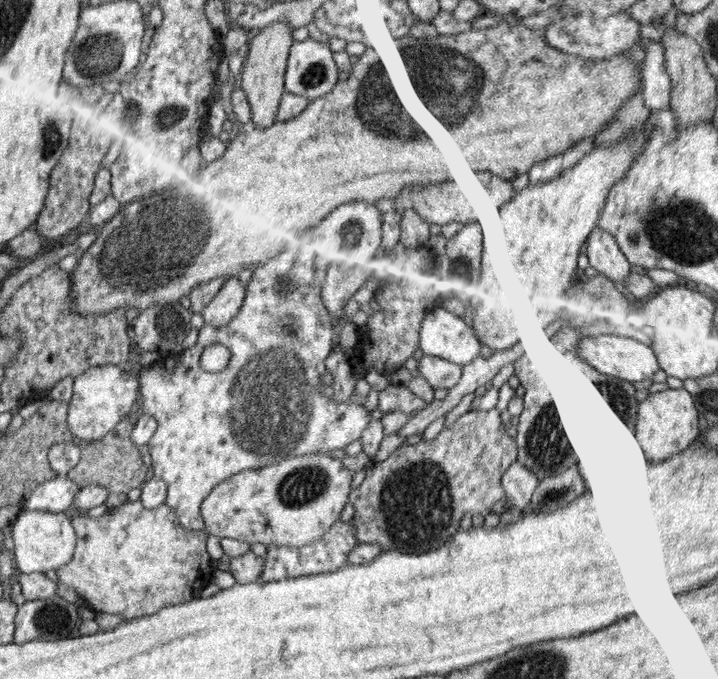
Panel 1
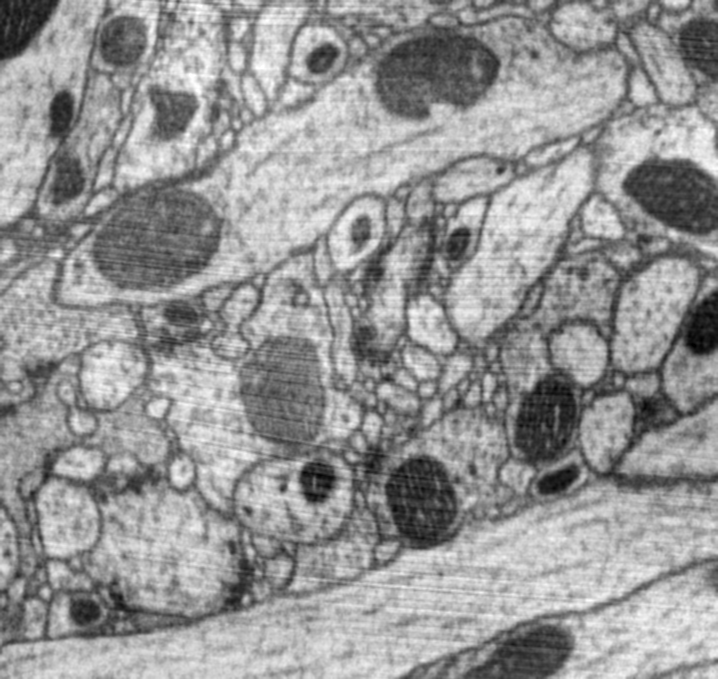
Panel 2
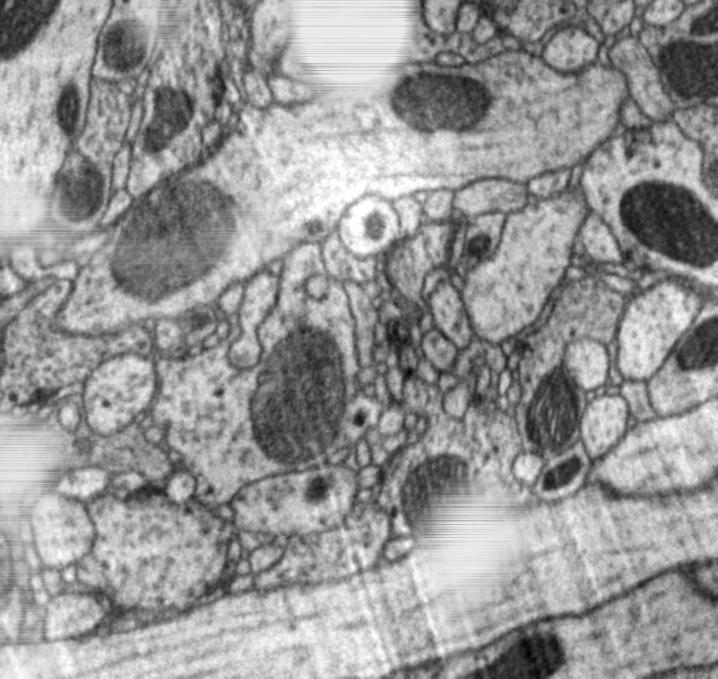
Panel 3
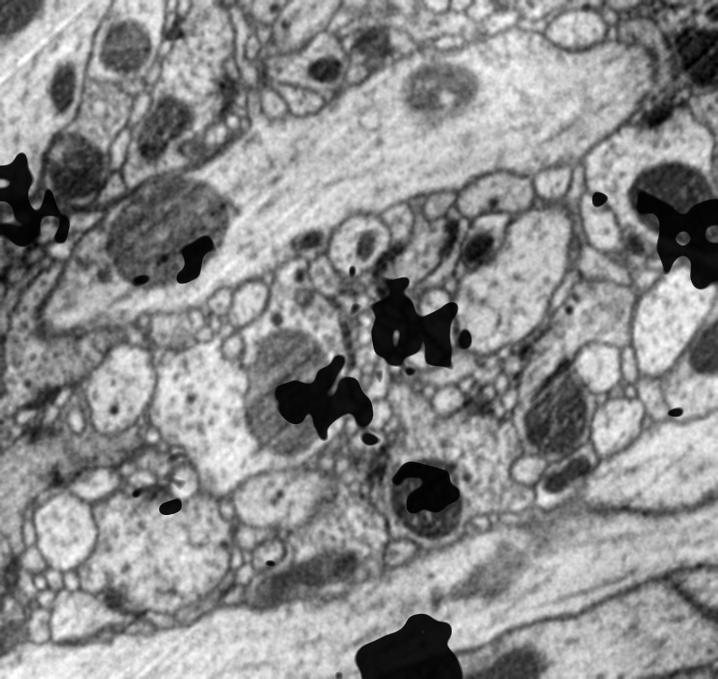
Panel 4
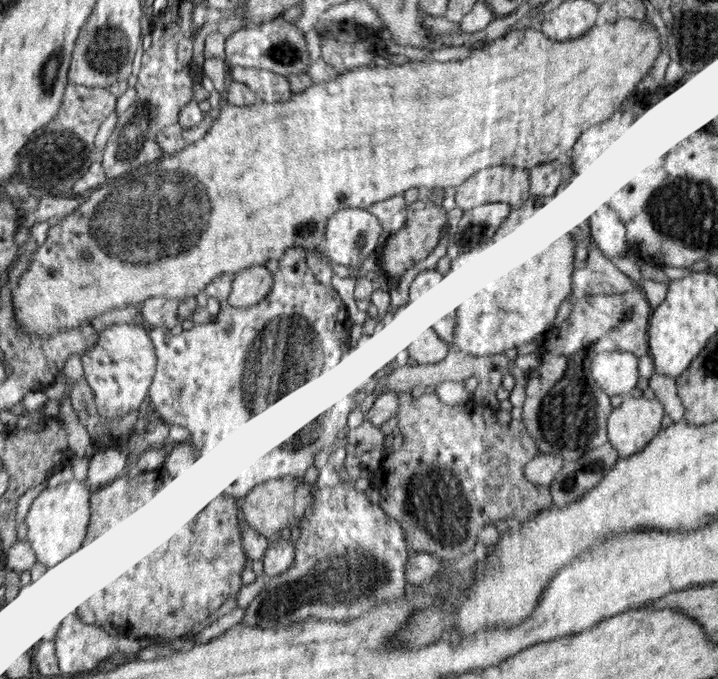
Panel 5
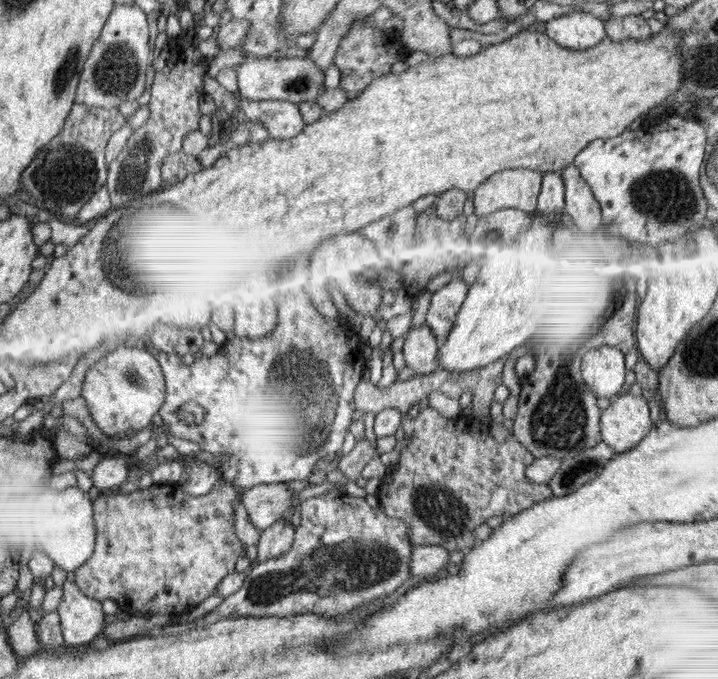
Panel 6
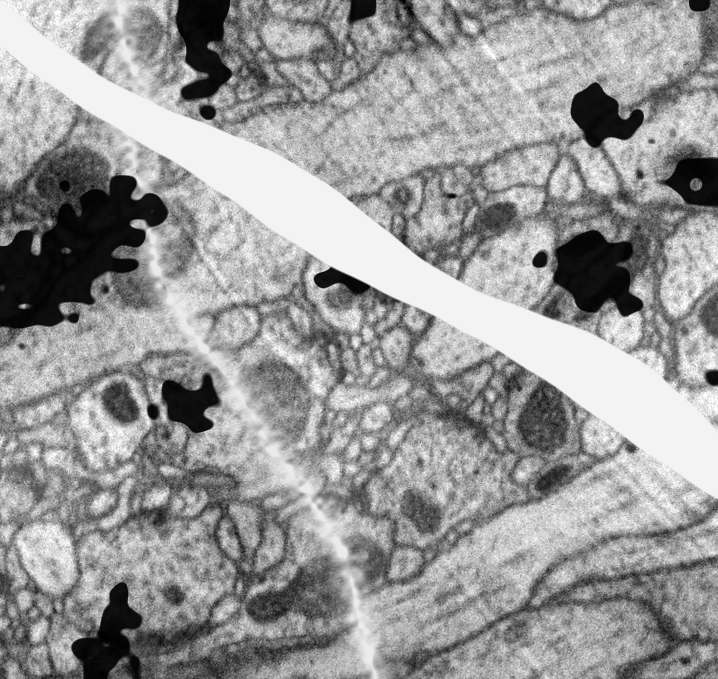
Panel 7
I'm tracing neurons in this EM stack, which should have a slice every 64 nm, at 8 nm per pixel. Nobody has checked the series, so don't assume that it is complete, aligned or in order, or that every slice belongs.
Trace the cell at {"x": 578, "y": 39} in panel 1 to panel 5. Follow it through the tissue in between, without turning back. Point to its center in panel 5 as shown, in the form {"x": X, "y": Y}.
{"x": 571, "y": 18}

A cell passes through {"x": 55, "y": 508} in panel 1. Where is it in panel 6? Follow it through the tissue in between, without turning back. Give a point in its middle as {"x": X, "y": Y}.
{"x": 112, "y": 473}

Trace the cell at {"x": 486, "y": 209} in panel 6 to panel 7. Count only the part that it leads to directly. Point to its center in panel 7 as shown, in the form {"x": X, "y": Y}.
{"x": 531, "y": 165}

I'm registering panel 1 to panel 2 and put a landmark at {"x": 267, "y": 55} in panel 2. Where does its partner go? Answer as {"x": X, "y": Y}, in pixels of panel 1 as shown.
{"x": 261, "y": 72}

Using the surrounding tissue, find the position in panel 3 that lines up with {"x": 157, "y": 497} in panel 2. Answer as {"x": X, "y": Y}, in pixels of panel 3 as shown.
{"x": 152, "y": 510}

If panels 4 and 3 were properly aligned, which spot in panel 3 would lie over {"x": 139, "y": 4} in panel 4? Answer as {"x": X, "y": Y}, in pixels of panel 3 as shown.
{"x": 139, "y": 3}

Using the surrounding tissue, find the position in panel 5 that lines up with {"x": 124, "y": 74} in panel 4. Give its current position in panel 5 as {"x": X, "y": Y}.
{"x": 105, "y": 73}

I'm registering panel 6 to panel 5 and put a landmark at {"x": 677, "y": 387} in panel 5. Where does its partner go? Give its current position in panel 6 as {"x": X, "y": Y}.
{"x": 661, "y": 385}

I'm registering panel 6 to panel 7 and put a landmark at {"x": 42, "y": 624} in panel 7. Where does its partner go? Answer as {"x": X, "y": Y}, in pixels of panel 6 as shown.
{"x": 57, "y": 592}

